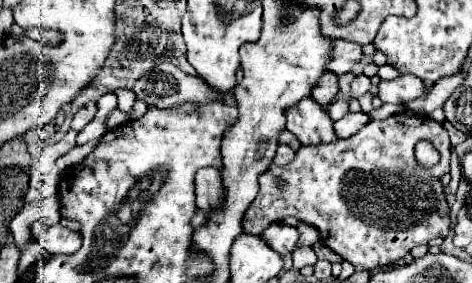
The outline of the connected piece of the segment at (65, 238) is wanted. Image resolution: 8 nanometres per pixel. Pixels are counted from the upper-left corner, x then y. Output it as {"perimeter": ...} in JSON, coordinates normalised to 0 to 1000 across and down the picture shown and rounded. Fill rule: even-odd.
{"perimeter":[[[74,784],[66,806],[100,898],[155,898],[172,876],[172,827],[129,792],[100,799],[91,784]]]}

